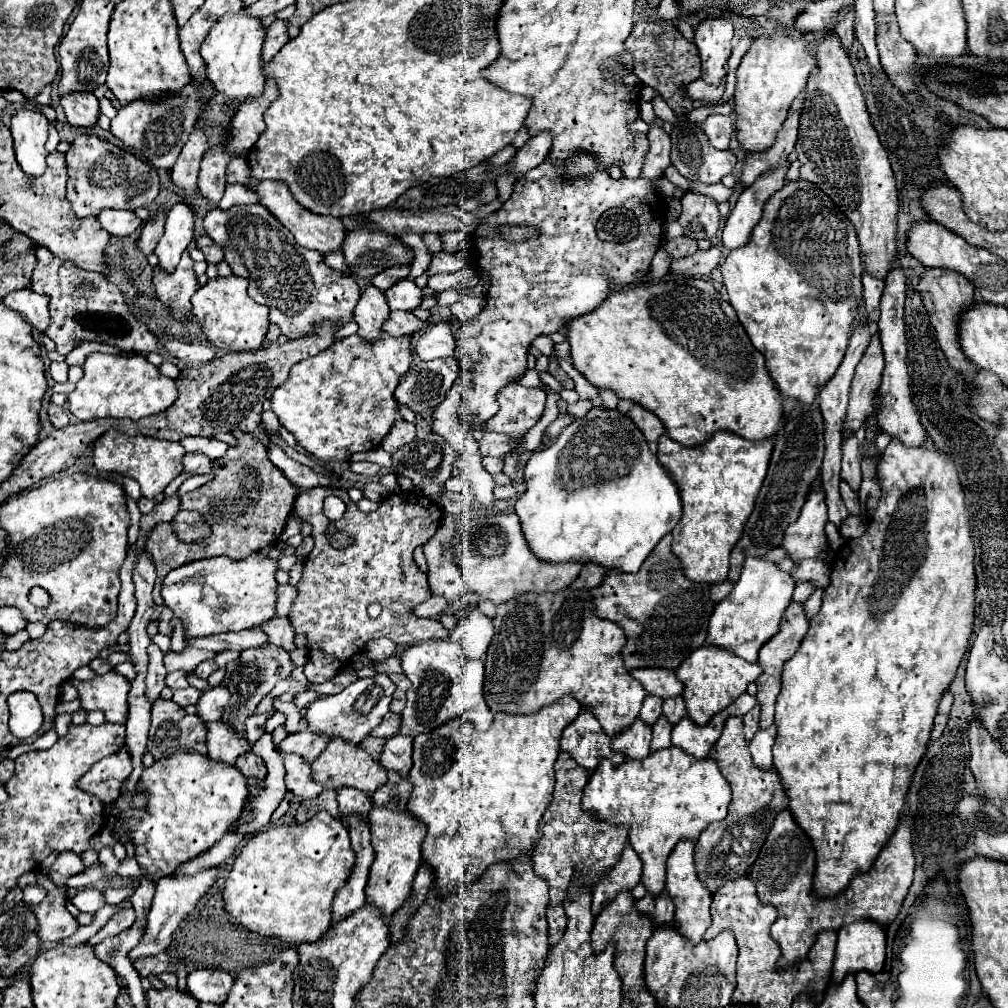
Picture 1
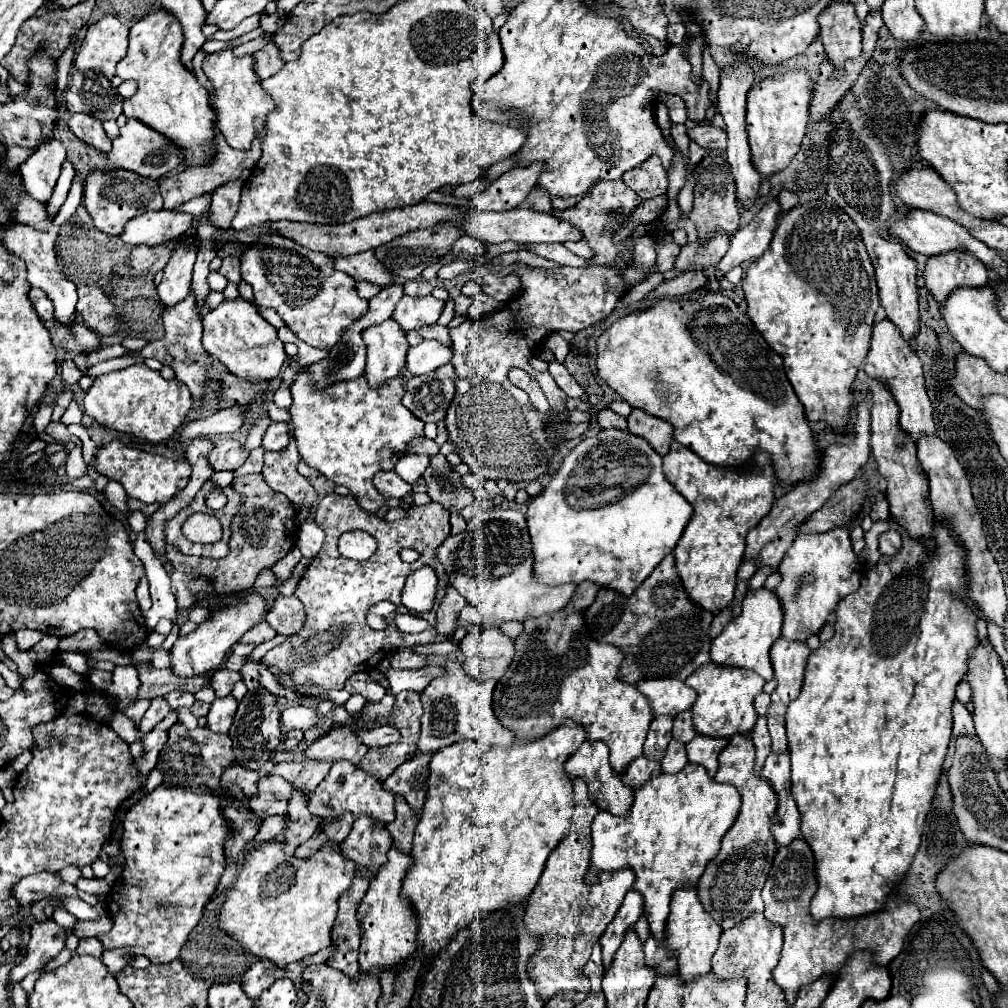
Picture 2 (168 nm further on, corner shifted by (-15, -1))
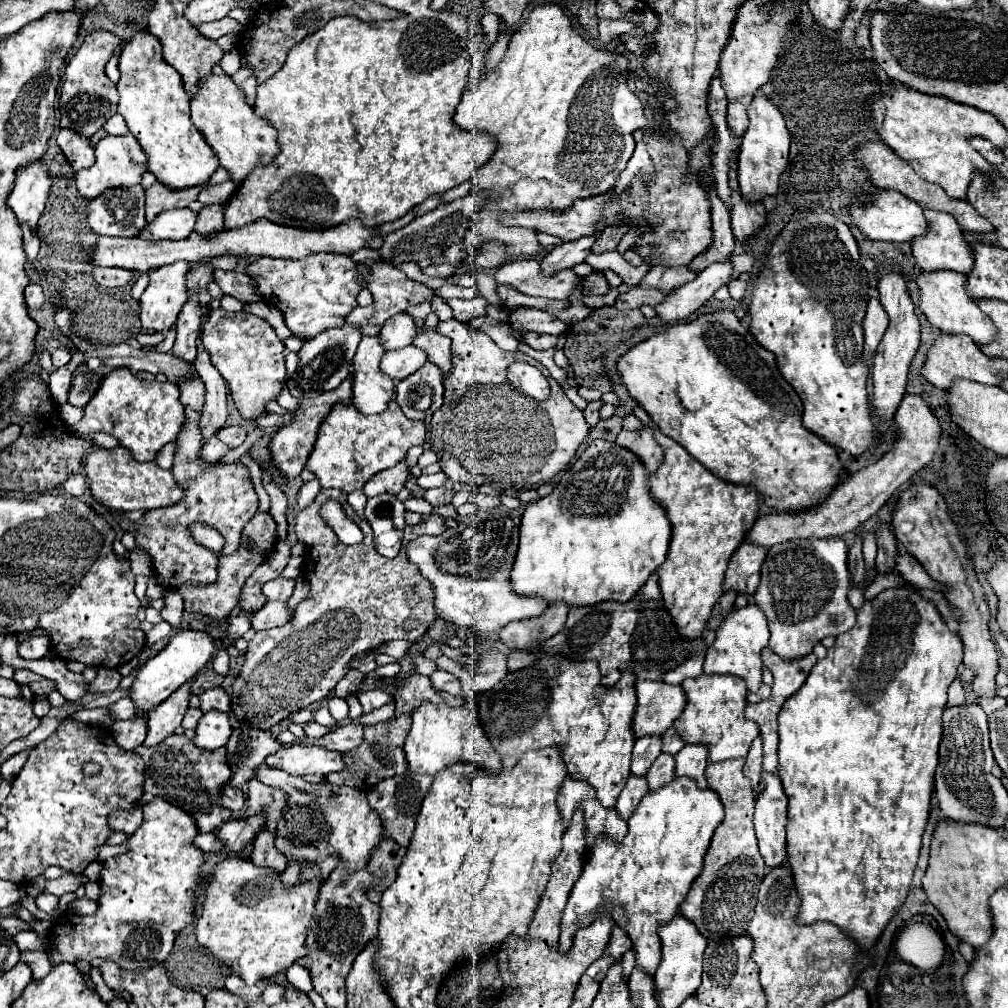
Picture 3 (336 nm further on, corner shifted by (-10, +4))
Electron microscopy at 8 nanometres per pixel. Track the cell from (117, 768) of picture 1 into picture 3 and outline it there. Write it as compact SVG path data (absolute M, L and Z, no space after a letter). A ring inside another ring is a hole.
M191 682L183 684L167 700L163 700L159 706L155 706L149 712L147 738L143 742L145 746L155 746L163 742L169 734L175 732L177 726L181 726L181 720L189 708L189 688L191 688Z

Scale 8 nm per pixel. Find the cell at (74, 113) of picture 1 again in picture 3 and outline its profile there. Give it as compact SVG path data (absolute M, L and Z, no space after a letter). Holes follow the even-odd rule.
M59 130L57 144L75 170L87 168L95 162L95 148L93 148L91 140L79 138L79 134L75 134L75 130Z

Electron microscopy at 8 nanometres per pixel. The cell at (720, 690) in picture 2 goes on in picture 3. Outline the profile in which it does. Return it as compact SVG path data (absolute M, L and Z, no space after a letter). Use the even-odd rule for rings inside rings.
M701 674L697 678L685 678L681 686L687 694L687 706L675 720L681 738L687 744L705 744L709 748L709 762L745 758L759 728L755 722L745 718L747 686L743 684L743 678L731 674Z

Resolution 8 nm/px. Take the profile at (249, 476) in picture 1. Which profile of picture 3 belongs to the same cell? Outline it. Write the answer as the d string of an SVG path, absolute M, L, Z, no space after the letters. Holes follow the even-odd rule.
M257 510L255 518L251 518L251 522L247 522L247 526L243 528L239 550L235 554L219 558L217 582L213 582L211 586L191 586L191 584L179 586L179 594L183 596L183 602L185 602L185 612L191 612L191 614L199 612L199 614L209 616L215 622L227 618L231 614L231 610L235 608L239 592L241 592L243 584L247 582L247 578L253 574L253 570L259 564L265 562L267 554L271 554L271 550L275 550L275 544L277 544L275 530L277 530L277 522L273 520L273 516L269 512Z

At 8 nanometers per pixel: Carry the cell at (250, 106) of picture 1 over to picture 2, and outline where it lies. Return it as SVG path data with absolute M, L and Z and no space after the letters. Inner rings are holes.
M218 135L218 137L216 137L218 153L216 153L216 159L214 159L212 165L208 165L208 167L198 167L198 169L186 169L186 171L182 171L182 173L178 173L178 175L172 175L172 177L168 177L168 179L164 179L164 181L160 183L160 195L162 195L162 199L164 199L164 209L176 209L176 207L188 203L188 201L194 199L194 197L200 197L200 195L204 195L204 193L212 193L212 191L216 191L218 187L230 183L232 179L238 179L244 169L252 169L252 167L258 163L260 151L262 151L262 149L260 149L260 143L262 143L262 137L256 139L256 143L254 143L248 151L232 151L232 147L228 147L228 143L224 143L224 137Z

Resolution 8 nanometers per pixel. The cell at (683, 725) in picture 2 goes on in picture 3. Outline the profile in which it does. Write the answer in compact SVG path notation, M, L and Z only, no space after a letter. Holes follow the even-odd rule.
M671 726L671 728L663 734L663 752L669 752L669 754L675 756L683 746L685 746L683 738L679 738L679 732L675 732L675 726Z

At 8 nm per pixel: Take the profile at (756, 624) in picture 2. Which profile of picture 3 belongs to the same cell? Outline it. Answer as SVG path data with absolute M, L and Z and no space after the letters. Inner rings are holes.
M747 604L743 608L733 608L731 614L723 620L723 624L717 630L715 642L707 648L705 654L705 674L735 674L741 676L747 682L749 692L757 690L763 680L763 660L761 660L761 650L769 642L769 628L767 628L767 618L763 610L755 604Z

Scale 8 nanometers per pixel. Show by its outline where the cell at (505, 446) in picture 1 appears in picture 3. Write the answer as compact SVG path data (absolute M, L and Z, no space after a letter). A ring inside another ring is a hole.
M597 400L597 402L589 402L587 404L587 408L585 408L585 420L587 420L587 424L593 428L597 422L599 422L599 408L601 408L601 400Z

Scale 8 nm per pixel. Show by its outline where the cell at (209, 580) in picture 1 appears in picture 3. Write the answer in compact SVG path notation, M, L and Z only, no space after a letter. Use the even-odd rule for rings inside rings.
M177 630L169 638L169 642L141 666L137 680L131 686L131 698L135 700L135 706L141 710L137 712L137 716L147 716L151 708L155 708L169 694L173 694L177 688L189 682L199 670L207 666L209 660L213 660L215 652L217 652L217 640L211 634L201 634L197 630Z

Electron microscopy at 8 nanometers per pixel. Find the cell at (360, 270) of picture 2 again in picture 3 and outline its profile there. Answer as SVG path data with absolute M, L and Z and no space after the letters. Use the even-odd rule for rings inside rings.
M369 260L365 264L357 264L357 266L367 266L367 274L363 274L363 278L367 280L365 288L373 294L373 303L369 307L357 307L346 318L346 323L365 326L368 324L383 324L387 318L405 312L409 306L419 304L423 300L431 300L433 298L433 290L407 278L397 266L393 266L391 262L385 260Z

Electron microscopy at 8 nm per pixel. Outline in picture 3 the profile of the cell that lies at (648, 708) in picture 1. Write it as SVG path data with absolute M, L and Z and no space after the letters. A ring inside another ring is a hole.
M641 736L635 742L633 748L633 762L631 762L631 772L637 776L647 774L651 764L657 760L661 754L661 736Z

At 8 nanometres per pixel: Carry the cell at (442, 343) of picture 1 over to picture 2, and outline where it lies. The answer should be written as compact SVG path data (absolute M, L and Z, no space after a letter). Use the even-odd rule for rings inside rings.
M424 341L420 345L414 345L406 353L406 369L412 375L424 375L444 363L450 363L452 349L444 347L436 341Z

